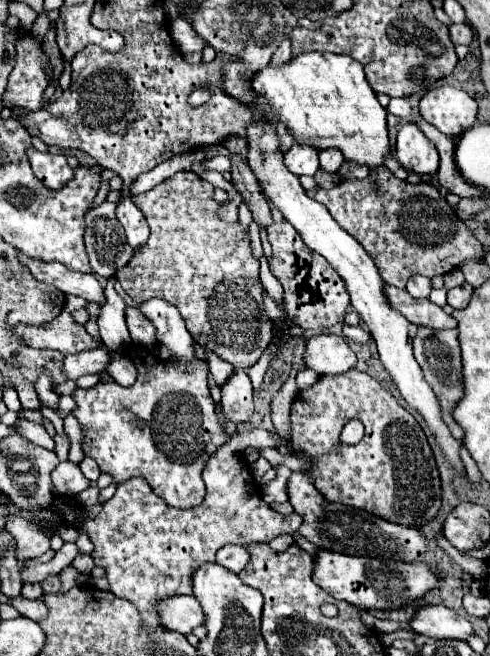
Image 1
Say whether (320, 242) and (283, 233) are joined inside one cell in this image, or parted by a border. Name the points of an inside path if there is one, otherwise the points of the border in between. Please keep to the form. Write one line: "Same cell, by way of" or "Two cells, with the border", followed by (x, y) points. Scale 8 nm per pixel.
Two cells, with the border (284, 220), (296, 229), (301, 240), (314, 253), (324, 257), (336, 270), (336, 273), (340, 275), (350, 296), (351, 305)

